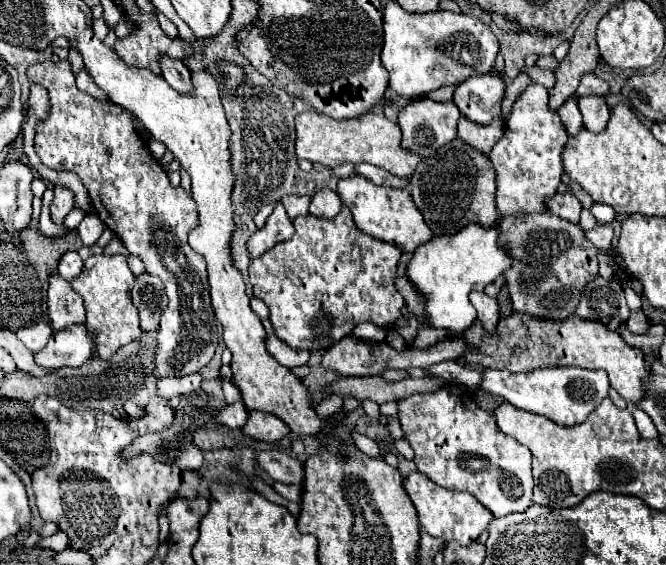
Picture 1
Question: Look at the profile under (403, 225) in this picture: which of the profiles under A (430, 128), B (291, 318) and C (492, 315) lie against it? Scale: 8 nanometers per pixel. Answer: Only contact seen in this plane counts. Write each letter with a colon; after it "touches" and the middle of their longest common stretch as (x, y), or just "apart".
A: apart
B: touches (369, 234)
C: apart

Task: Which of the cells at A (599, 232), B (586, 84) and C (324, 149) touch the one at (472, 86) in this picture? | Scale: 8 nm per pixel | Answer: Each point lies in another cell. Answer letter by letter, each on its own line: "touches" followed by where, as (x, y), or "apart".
A: apart
B: apart
C: apart

